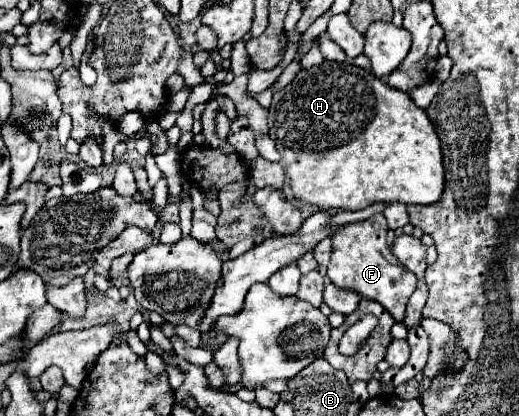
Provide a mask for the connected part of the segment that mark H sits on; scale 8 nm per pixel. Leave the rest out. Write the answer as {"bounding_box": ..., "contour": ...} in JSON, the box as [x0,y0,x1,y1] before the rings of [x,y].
{"bounding_box":[267,60,445,210],"contour":[[[325,60],[319,66],[301,68],[291,84],[273,92],[273,102],[271,102],[267,112],[269,112],[269,116],[267,116],[269,118],[269,138],[275,142],[279,154],[281,154],[281,162],[285,164],[285,174],[289,176],[293,196],[303,200],[303,202],[315,204],[319,210],[331,210],[331,208],[335,208],[335,210],[363,210],[363,208],[367,208],[375,202],[431,204],[431,202],[437,202],[439,194],[443,192],[445,172],[443,172],[443,162],[441,162],[441,146],[439,146],[439,138],[437,138],[437,134],[433,130],[433,124],[429,122],[425,110],[419,108],[409,94],[403,94],[401,90],[395,90],[395,88],[387,86],[385,80],[379,80],[369,70],[363,70],[349,60],[345,60],[345,62]]]}

